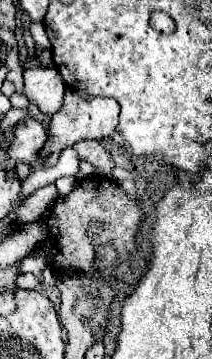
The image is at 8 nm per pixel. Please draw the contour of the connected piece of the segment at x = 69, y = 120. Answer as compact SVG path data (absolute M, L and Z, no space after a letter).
M67 90L65 92L65 102L57 114L51 118L51 136L43 146L43 152L59 152L67 146L73 146L79 140L87 138L107 138L117 130L119 124L119 102L113 98L95 98L87 92L79 90Z

